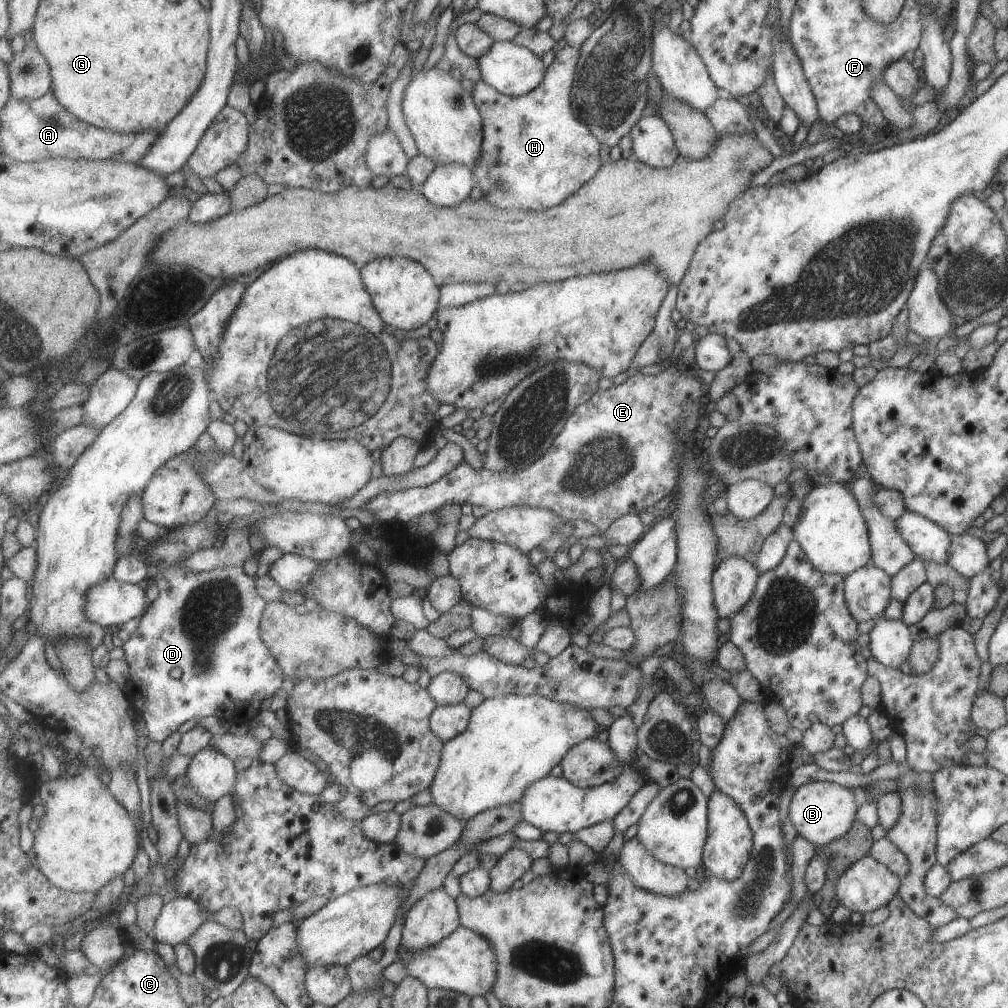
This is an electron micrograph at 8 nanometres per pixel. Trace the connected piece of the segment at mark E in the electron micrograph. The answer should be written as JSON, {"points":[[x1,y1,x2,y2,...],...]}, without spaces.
{"points":[[680,365,677,368,667,367,656,375,643,375,638,372,627,377,625,382,619,385,605,390,597,389,589,398,589,402,575,409,548,452,527,469,497,472,486,466,473,469,473,466,461,463,439,482,394,493,382,492,360,509,367,510,381,523,398,525,408,523,425,513,434,513,449,503,459,503,465,508,481,505,489,512,525,505,554,510,554,513,560,514,566,521,587,520,603,534,616,518,627,513,637,515,640,511,646,511,663,496,675,490,678,470,674,463,674,449,678,446,678,439,687,441,688,438,694,438,693,434,699,426,699,417,703,417,706,392,706,386,697,378,687,376,685,371,686,367]]}

